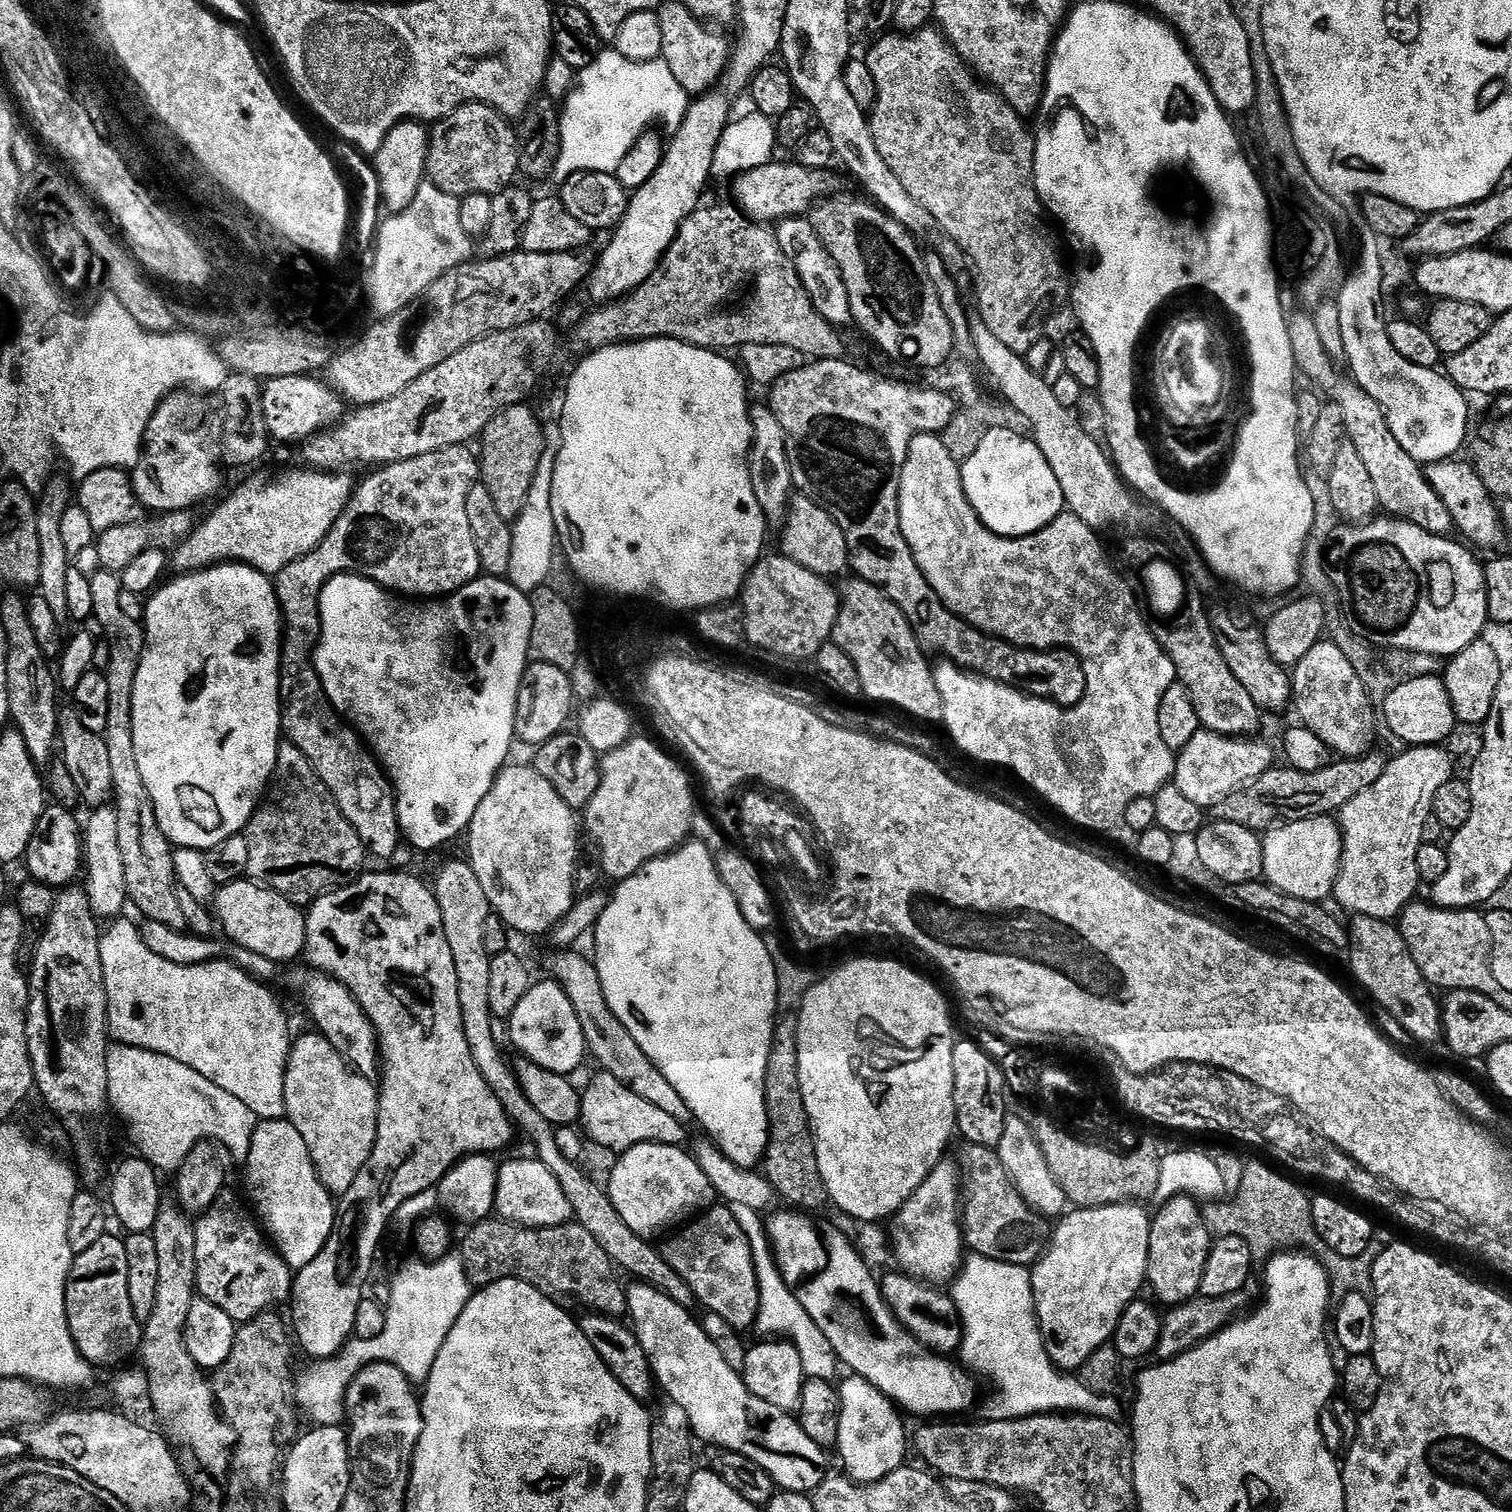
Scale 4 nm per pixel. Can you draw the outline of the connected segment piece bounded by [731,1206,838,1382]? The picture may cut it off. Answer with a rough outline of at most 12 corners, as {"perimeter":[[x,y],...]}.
{"perimeter":[[731,1206],[752,1247],[755,1331],[783,1338],[808,1380],[835,1381],[826,1334],[786,1286],[761,1213]]}

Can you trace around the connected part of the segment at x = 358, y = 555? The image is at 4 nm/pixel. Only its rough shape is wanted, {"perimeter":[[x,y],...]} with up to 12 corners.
{"perimeter":[[471,447],[373,471],[274,587],[280,727],[365,849],[392,782],[316,673],[320,595],[365,576],[443,598],[481,575]]}

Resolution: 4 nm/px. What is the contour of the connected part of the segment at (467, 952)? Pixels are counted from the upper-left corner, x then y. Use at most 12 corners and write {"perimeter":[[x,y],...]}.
{"perimeter":[[467,859],[430,887],[458,973],[470,1058],[621,1273],[698,1304],[607,1187],[558,1151],[556,1128],[504,1061],[484,944],[492,903]]}

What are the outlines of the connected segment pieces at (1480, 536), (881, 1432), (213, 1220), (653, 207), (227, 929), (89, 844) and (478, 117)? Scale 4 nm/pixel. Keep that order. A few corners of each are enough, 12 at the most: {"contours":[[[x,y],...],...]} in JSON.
{"contours":[[[1467,459],[1427,465],[1455,531],[1477,549],[1506,539],[1497,501]],[[860,1376],[838,1384],[834,1448],[860,1485],[905,1467],[910,1432]],[[225,1190],[195,1221],[197,1293],[237,1322],[293,1269]],[[731,94],[689,103],[588,273],[593,305],[642,286],[701,207]],[[245,878],[215,893],[231,943],[281,966],[301,959],[306,916]],[[98,806],[82,824],[82,872],[93,916],[128,904],[118,814]],[[489,104],[431,129],[426,176],[493,197],[520,171],[517,129]]]}

